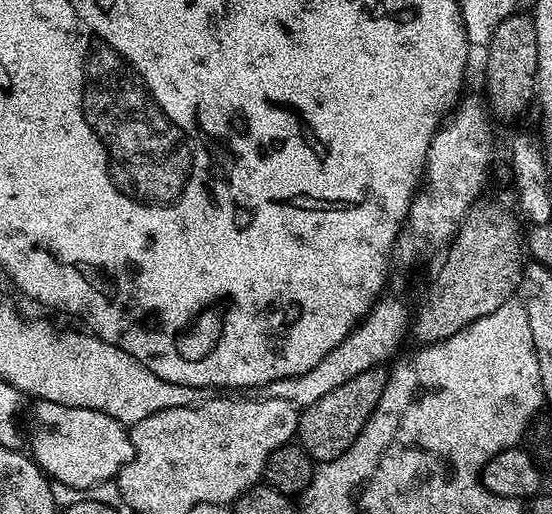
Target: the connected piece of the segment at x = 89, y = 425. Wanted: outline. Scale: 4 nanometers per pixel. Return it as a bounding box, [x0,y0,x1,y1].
[31,400,133,489]

